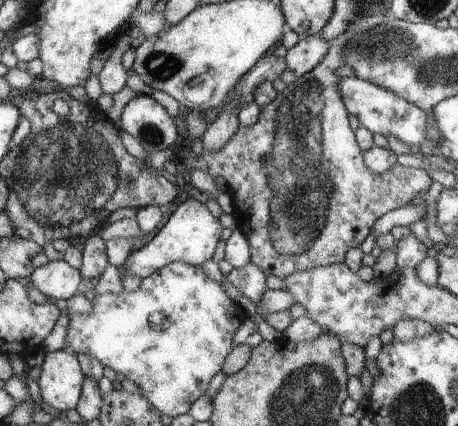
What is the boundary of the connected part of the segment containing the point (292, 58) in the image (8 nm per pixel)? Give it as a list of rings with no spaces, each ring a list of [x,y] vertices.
[[[320,36],[309,37],[308,39],[300,39],[294,48],[288,50],[285,57],[287,70],[294,72],[297,78],[311,72],[328,53],[330,42],[327,42]]]

